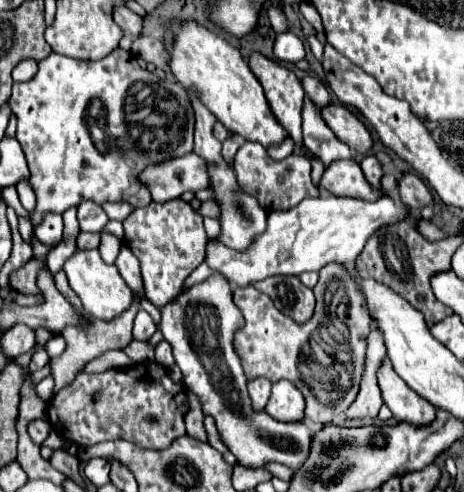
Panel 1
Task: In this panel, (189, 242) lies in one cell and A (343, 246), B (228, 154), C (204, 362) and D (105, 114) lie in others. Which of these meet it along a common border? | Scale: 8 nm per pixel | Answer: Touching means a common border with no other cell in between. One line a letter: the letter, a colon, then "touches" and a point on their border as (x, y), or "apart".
A: touches (204, 249)
B: apart
C: touches (166, 302)
D: touches (143, 206)

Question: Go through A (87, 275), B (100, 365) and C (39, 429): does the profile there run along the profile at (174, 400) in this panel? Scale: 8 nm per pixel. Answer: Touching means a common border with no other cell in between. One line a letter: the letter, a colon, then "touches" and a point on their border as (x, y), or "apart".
A: apart
B: touches (108, 370)
C: touches (50, 423)

